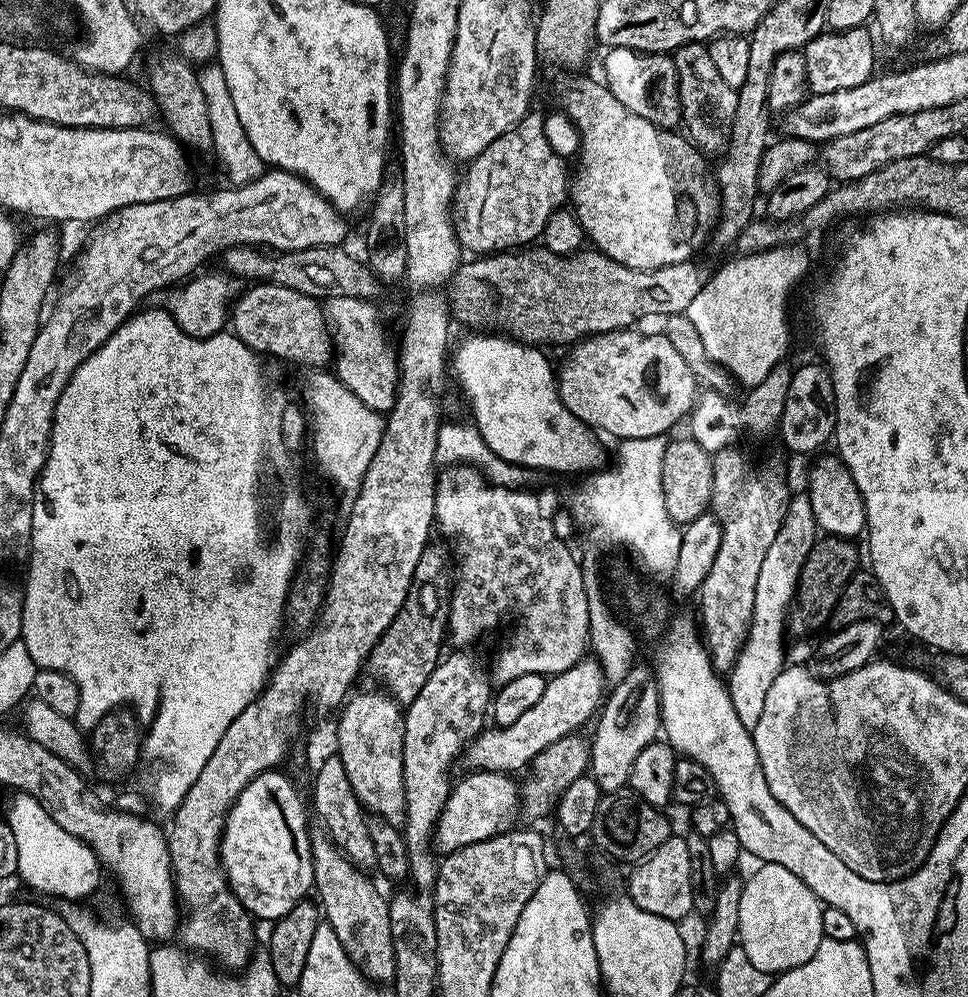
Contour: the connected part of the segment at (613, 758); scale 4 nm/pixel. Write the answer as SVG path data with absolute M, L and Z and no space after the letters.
M633 665L622 682L611 687L595 724L594 736L591 736L589 745L589 773L601 793L621 791L628 783L635 758L650 742L659 737L662 728L660 695L655 672L649 665Z

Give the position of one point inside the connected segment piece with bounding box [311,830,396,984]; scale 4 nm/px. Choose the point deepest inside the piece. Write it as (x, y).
(351, 904)

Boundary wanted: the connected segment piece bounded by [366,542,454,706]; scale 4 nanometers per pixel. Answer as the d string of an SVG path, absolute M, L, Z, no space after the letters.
M436 542L429 543L428 547L424 549L422 558L418 558L418 566L414 566L414 578L410 590L406 594L406 602L402 602L402 610L398 610L394 622L390 622L386 634L382 634L382 638L368 656L367 671L372 671L385 684L380 683L389 696L392 696L401 706L412 704L414 698L418 698L422 686L426 686L430 674L434 674L437 664L442 659L442 653L445 651L445 649L443 650L444 640L446 644L454 587L453 573L451 571L448 573L448 552L450 556L449 545L447 548L446 545L436 544Z

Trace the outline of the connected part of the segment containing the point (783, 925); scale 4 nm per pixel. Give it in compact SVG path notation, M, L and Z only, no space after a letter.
M764 864L754 878L744 881L742 898L738 902L738 945L758 969L771 974L789 972L794 970L794 966L802 966L802 962L810 962L810 958L814 958L818 946L824 941L823 913L824 908L819 898L812 893L810 886L806 886L806 882L802 882L802 878L790 874L790 870L785 870L782 866Z

